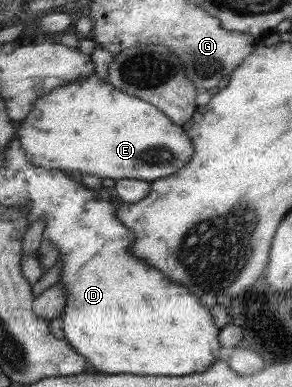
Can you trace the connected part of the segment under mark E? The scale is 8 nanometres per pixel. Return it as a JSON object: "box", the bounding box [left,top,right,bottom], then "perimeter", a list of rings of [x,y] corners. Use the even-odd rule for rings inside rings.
{"box":[17,73,195,182],"perimeter":[[[94,73],[85,80],[56,86],[43,98],[35,100],[33,112],[27,114],[27,118],[21,122],[21,128],[17,130],[27,162],[37,168],[59,168],[63,172],[77,170],[79,174],[95,174],[99,178],[111,178],[114,181],[139,178],[143,182],[153,182],[157,178],[175,174],[175,170],[180,172],[195,152],[187,134],[180,126],[170,122],[158,108],[113,88],[107,82],[99,82]]]}

